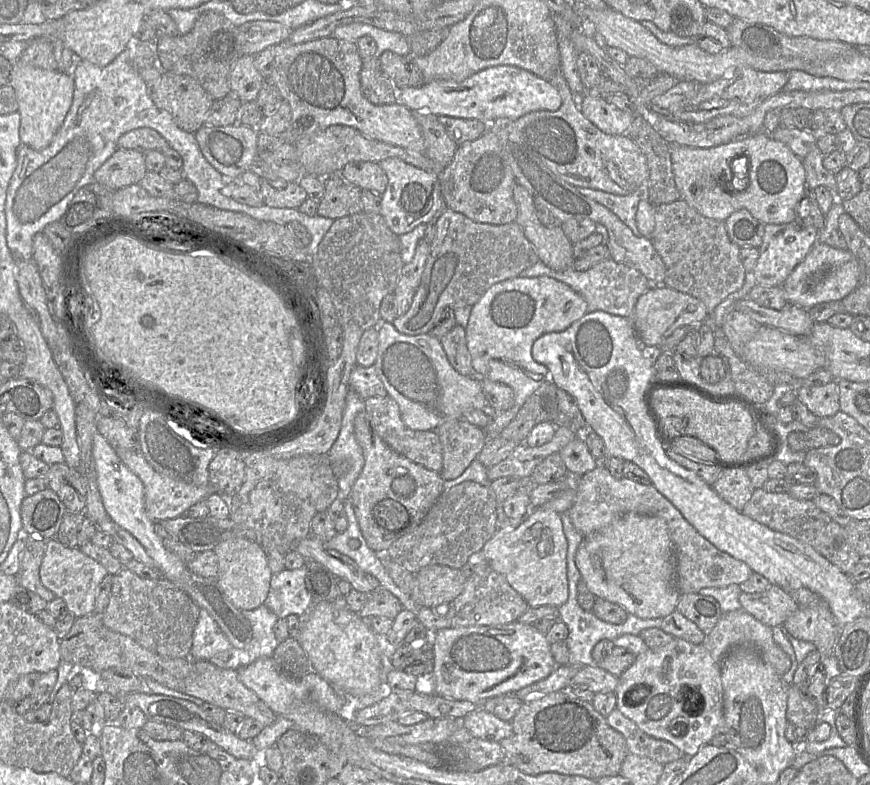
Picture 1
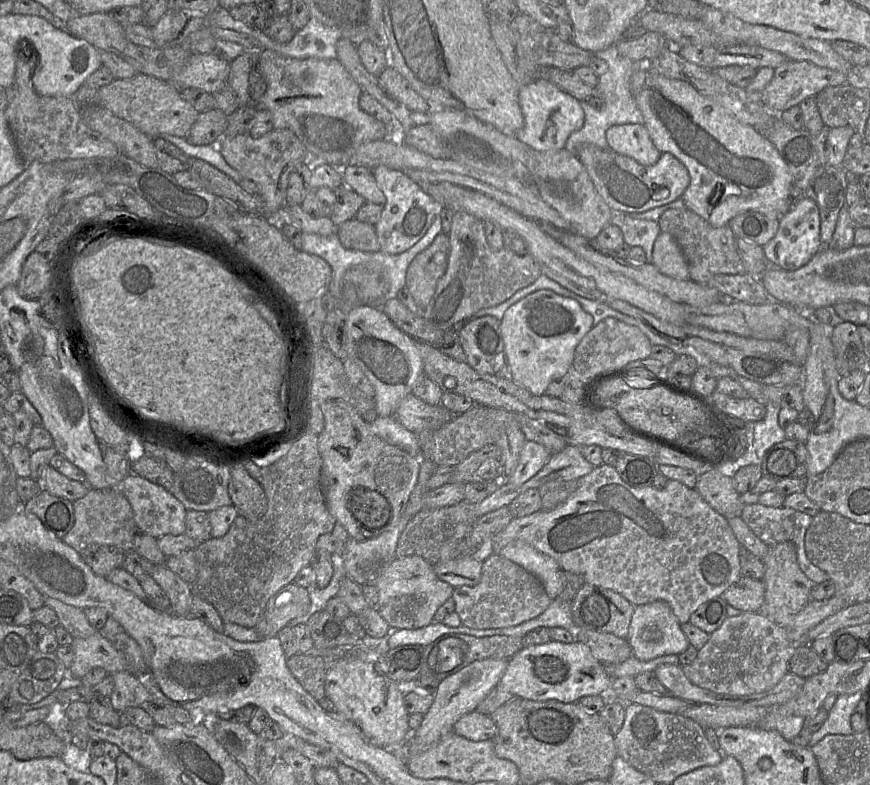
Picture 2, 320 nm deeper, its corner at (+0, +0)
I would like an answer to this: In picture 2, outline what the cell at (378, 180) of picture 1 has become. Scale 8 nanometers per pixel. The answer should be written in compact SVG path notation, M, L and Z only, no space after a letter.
M345 165L341 168L341 174L344 184L361 195L366 202L385 204L385 195L376 183L372 169Z

